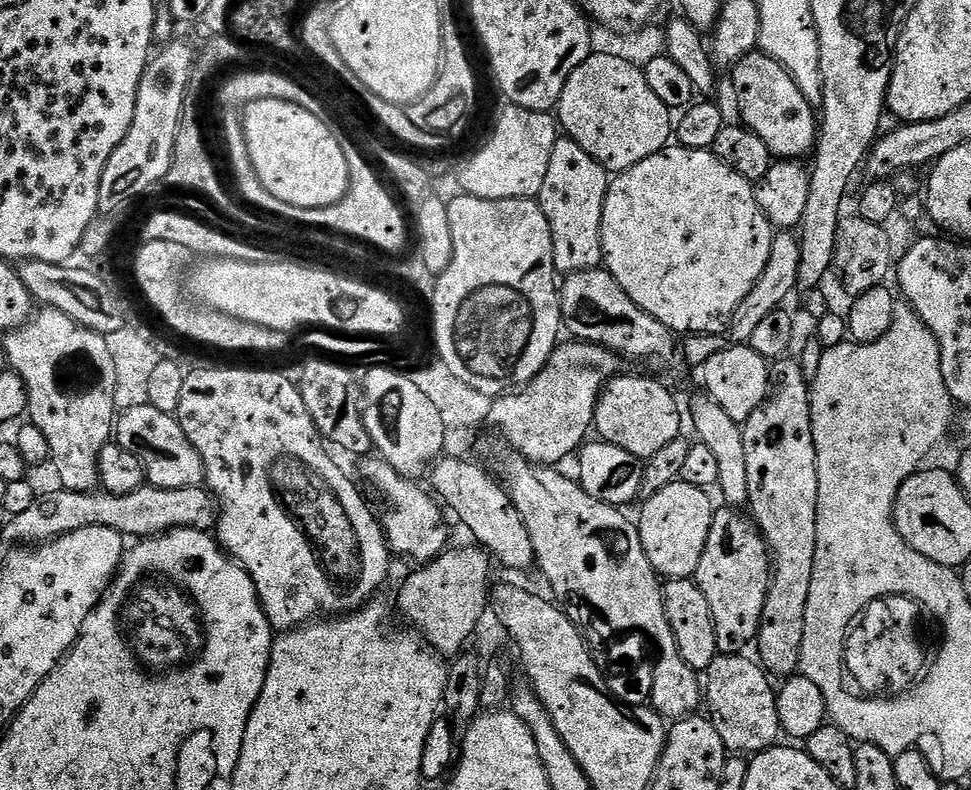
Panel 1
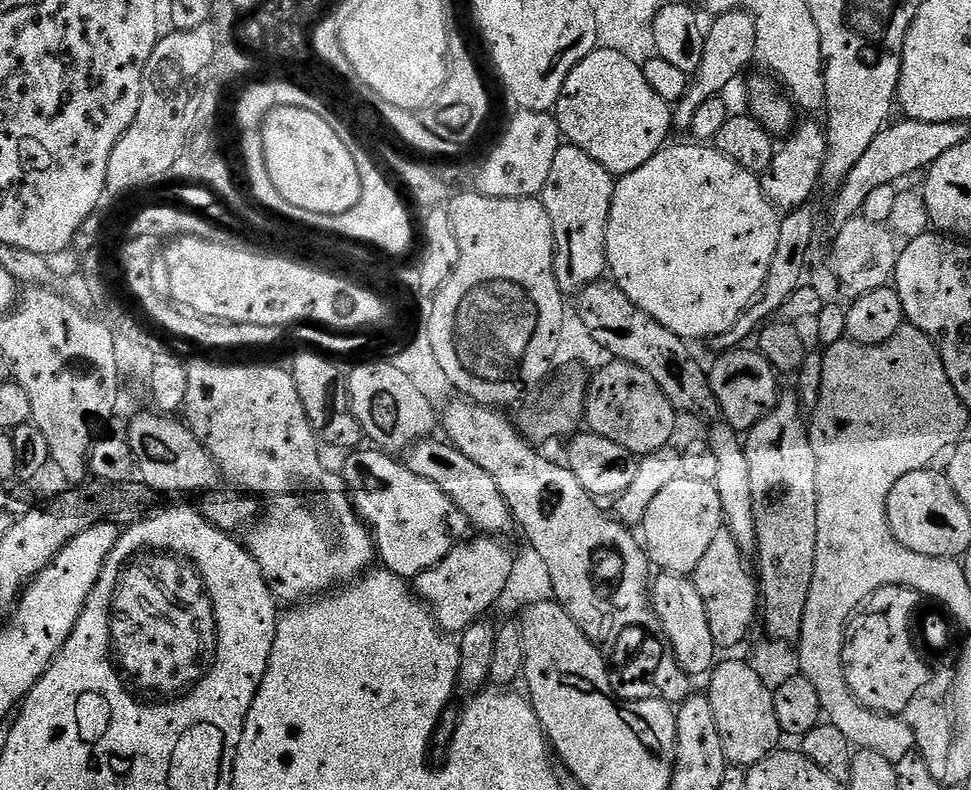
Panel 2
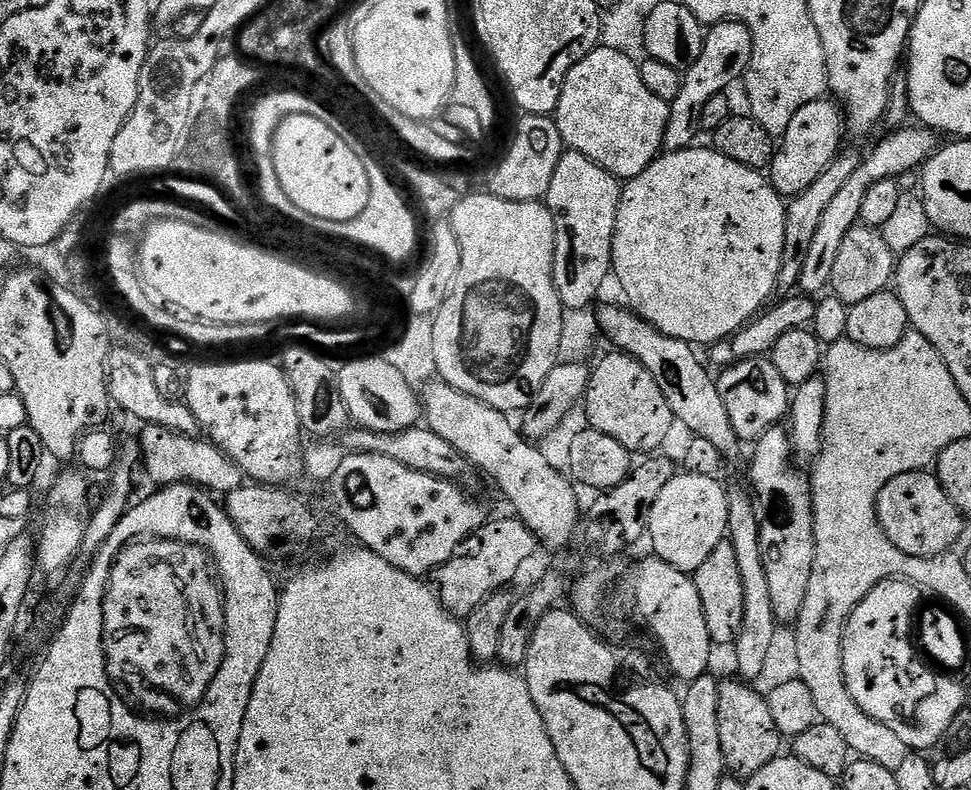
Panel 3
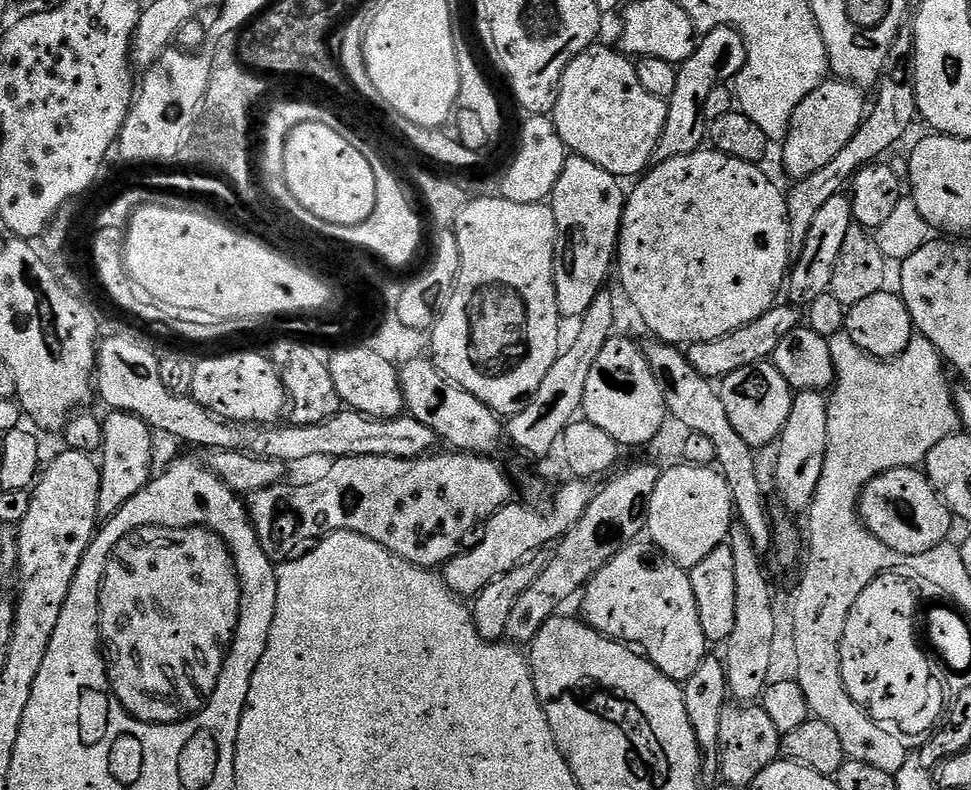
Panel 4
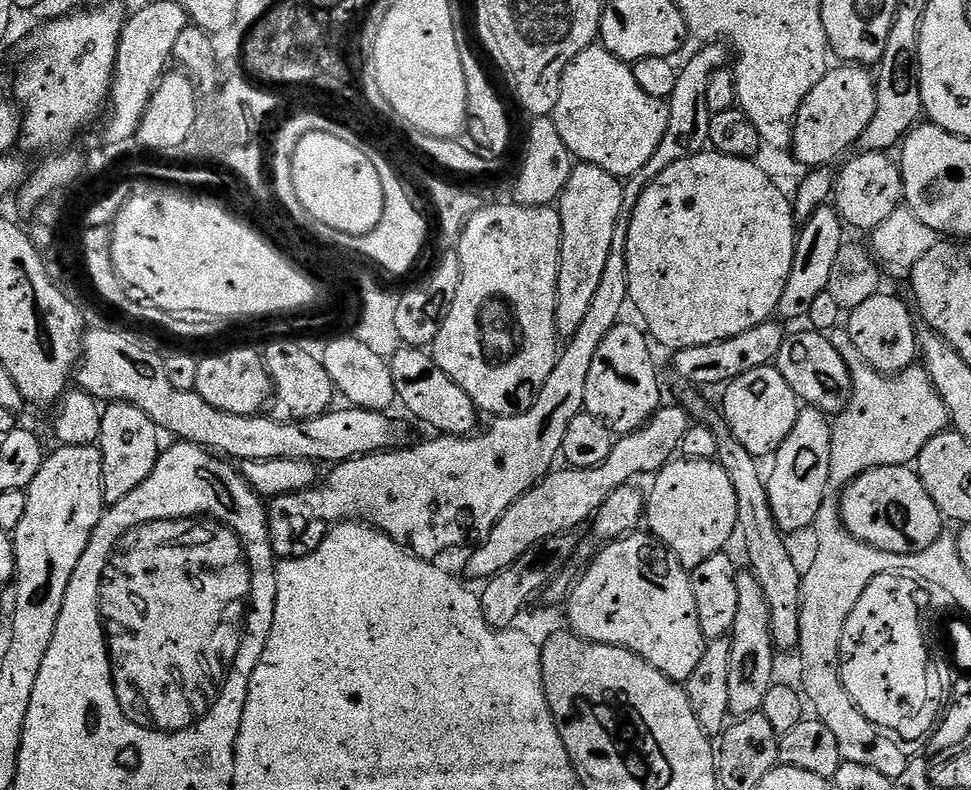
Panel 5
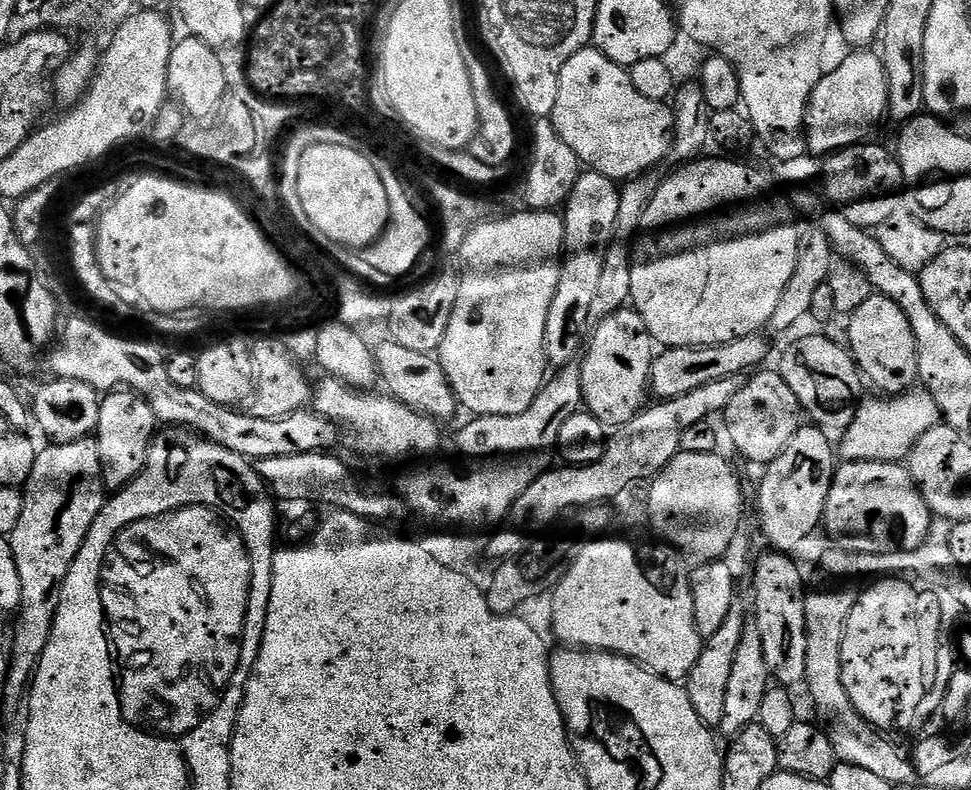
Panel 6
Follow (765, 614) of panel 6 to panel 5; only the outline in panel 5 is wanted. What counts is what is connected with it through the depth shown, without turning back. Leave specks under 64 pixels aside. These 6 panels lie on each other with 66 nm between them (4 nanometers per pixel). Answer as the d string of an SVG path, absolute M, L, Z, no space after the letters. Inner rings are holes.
M726 426L715 429L719 438L716 460L730 474L734 486L734 498L738 498L738 518L736 527L739 535L744 535L744 552L748 555L747 567L760 580L764 588L766 602L770 606L770 630L772 643L781 653L800 647L800 582L802 568L796 565L792 552L788 549L785 533L781 532L778 522L772 513L765 473L760 473L761 461L732 437Z

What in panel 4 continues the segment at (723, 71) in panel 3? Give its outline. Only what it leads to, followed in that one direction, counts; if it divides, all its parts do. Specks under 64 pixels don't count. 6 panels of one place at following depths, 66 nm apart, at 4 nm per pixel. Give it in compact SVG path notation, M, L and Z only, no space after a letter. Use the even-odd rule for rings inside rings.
M715 28L714 30L703 33L699 37L694 54L685 64L679 65L678 82L674 86L674 94L666 102L668 105L666 126L662 130L662 138L658 138L658 146L652 155L653 161L656 164L670 162L670 158L682 158L691 152L701 151L703 144L700 143L705 143L706 140L706 121L702 115L706 98L710 94L710 90L735 81L737 74L742 70L745 62L746 42L742 38L740 31L736 28Z

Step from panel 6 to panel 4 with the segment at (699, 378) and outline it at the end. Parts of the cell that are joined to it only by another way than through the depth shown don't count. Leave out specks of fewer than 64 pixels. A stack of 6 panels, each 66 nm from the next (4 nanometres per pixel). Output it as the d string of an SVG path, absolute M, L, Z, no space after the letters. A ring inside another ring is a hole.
M780 302L770 310L766 310L766 314L762 314L762 318L754 318L754 322L750 322L722 338L687 345L686 355L690 366L694 366L694 370L698 370L698 374L702 374L707 380L719 382L730 374L734 374L734 370L742 370L742 366L754 366L767 361L774 354L774 350L778 350L778 342L782 342L782 338L786 338L786 334L790 334L790 330L801 327L801 324L801 309L791 303Z

